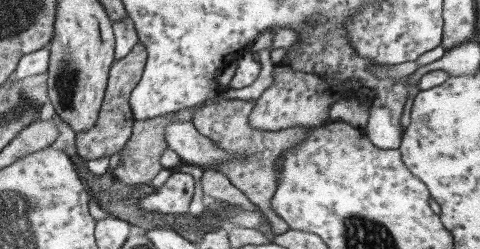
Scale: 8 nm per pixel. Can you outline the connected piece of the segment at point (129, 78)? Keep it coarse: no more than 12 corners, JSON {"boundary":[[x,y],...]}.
{"boundary":[[135,43],[108,70],[98,120],[75,132],[84,161],[119,152],[135,121],[128,103],[145,47]]}

